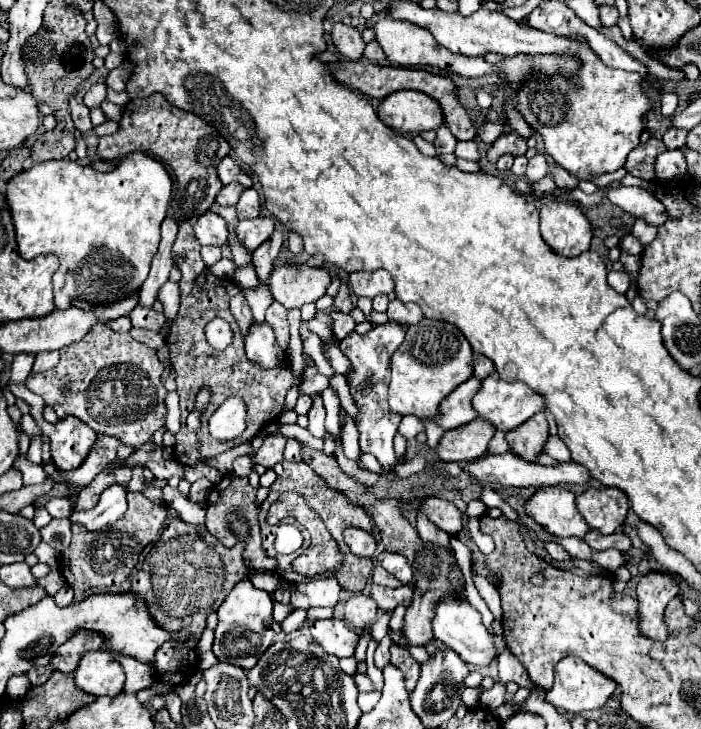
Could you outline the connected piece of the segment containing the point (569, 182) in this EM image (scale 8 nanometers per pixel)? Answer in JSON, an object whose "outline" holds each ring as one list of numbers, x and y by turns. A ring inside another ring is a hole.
{"outline":[[552,166,552,178,554,178,554,182,556,182,558,188,576,188,578,186,578,178,574,178,572,174,568,174,560,166]]}

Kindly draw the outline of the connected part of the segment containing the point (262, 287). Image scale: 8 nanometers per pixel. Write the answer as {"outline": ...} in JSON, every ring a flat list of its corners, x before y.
{"outline":[[260,282,256,288,246,288,246,290,242,290,242,294,244,294,244,298,246,298,246,304,248,304,250,310,252,310,254,322,256,322,256,324,262,324,268,306,274,302,274,296,272,296,272,292,268,290,268,286,266,286,264,282]]}

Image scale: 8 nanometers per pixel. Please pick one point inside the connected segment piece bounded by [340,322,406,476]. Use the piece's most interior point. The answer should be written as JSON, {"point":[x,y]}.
{"point":[369,355]}

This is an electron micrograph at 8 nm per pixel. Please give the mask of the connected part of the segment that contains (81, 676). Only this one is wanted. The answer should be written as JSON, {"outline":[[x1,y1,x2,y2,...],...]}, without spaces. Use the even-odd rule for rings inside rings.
{"outline":[[104,650,84,652,72,676,78,688,92,696,118,696,124,688,122,666]]}

